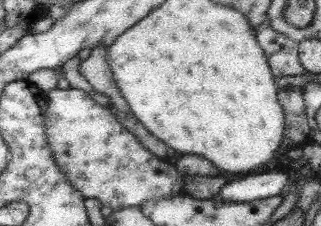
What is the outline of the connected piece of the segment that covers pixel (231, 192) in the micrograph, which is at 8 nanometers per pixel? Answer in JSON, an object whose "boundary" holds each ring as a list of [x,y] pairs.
{"boundary":[[[275,168],[267,172],[251,173],[251,176],[225,184],[219,190],[216,200],[248,203],[274,197],[281,194],[287,182],[289,182],[289,174]]]}

